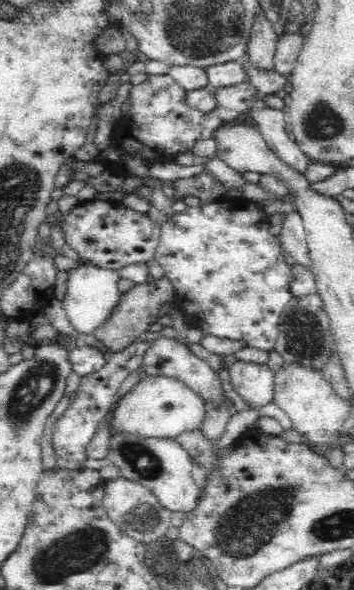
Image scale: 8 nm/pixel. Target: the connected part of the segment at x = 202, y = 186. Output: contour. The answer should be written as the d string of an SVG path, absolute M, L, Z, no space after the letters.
M204 171L189 178L176 179L175 187L179 191L179 199L193 195L199 199L200 205L216 202L226 191L219 181Z

